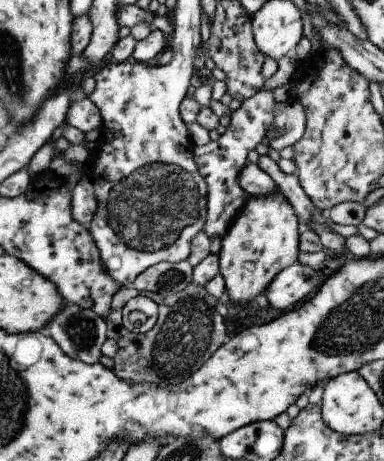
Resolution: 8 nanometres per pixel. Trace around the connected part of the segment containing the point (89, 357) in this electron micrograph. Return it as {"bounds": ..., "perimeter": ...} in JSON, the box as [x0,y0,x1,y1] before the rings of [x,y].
{"bounds":[41,302,107,364],"perimeter":[[[62,302],[62,310],[58,310],[58,314],[54,318],[50,318],[47,326],[41,329],[43,336],[52,338],[56,345],[68,356],[76,358],[85,364],[94,364],[99,362],[102,346],[107,337],[107,325],[104,318],[100,318],[96,312],[84,309],[83,307],[71,304],[70,302]]]}

